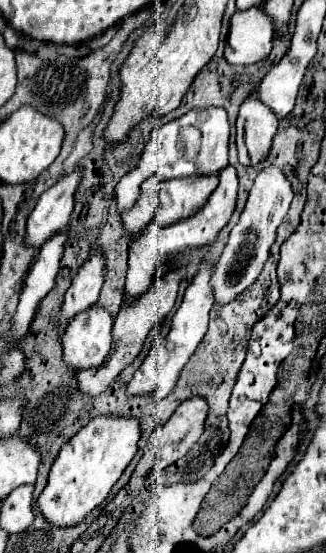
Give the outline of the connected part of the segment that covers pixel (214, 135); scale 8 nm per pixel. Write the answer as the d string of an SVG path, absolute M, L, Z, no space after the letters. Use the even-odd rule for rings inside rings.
M206 107L206 109L192 109L180 119L174 119L160 129L154 131L150 143L146 145L146 151L130 173L124 175L116 189L116 201L118 201L118 213L126 213L126 191L138 191L138 177L142 175L154 175L162 173L162 179L182 179L190 177L194 173L198 175L220 175L222 167L228 165L228 135L230 135L230 123L226 117L226 111L220 107ZM154 161L164 161L162 169L154 169Z

